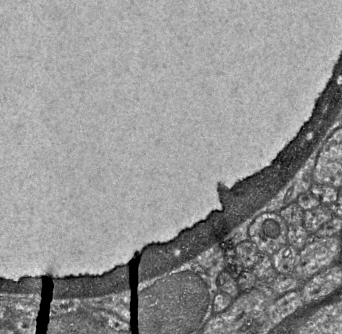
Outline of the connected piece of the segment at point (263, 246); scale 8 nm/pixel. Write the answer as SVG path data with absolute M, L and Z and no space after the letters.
M267 212L255 218L248 237L259 253L271 256L287 244L287 230L288 224L277 212Z

